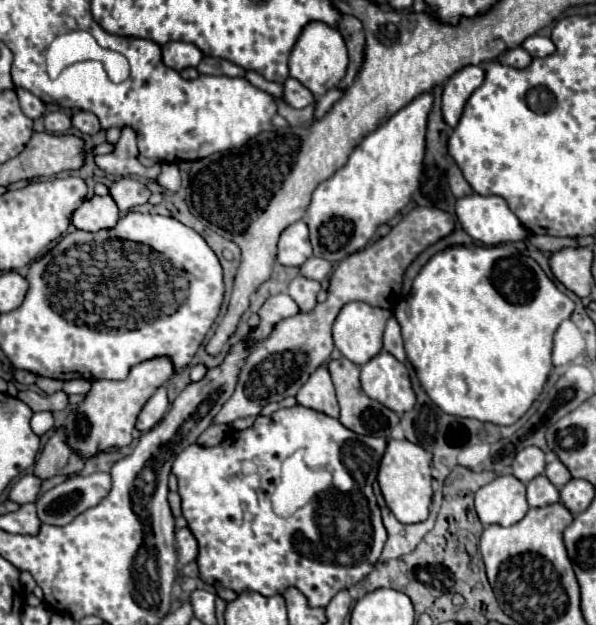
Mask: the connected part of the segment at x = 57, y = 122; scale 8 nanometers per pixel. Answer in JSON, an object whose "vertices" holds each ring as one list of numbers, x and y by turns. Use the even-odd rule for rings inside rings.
{"vertices":[[60,110,48,112,44,116,44,124,46,124,46,132,52,132,52,134,64,134,72,126,70,116,66,112,60,112]]}

